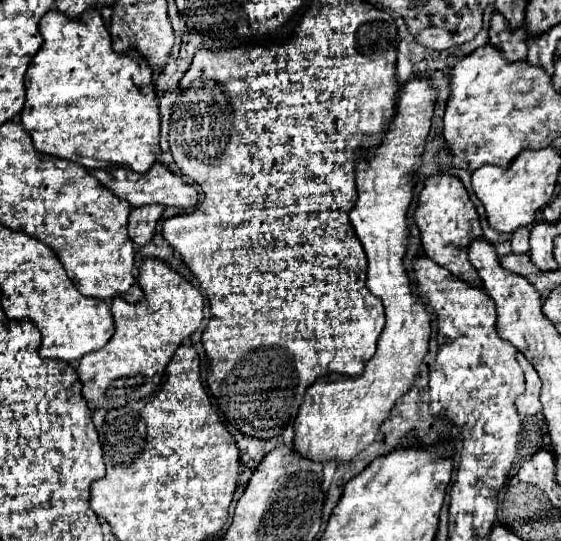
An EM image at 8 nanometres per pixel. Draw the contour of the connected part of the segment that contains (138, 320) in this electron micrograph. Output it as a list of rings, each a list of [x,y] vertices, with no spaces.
[[[145,258],[137,282],[145,292],[145,298],[137,304],[127,304],[115,298],[111,304],[115,334],[105,348],[85,354],[79,360],[79,380],[83,384],[83,398],[95,408],[115,410],[133,400],[141,400],[155,392],[163,380],[165,366],[173,358],[177,348],[165,348],[169,344],[181,344],[189,338],[203,320],[203,296],[183,276],[171,270],[157,258]]]

